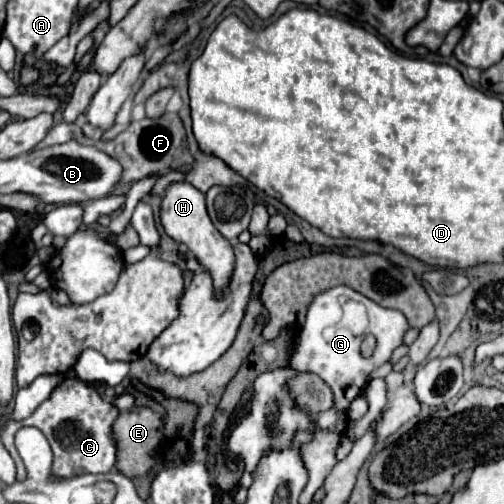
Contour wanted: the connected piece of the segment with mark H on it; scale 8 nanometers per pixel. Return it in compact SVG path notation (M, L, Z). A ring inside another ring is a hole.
M173 181L165 189L159 213L161 213L161 225L163 225L165 233L171 239L181 241L191 249L191 253L201 261L201 265L207 271L211 271L215 289L221 291L229 283L229 277L233 273L235 255L233 255L231 243L225 237L221 237L221 233L213 225L213 221L211 221L211 217L207 213L205 195L199 189L195 189L193 185L189 185L187 181Z

